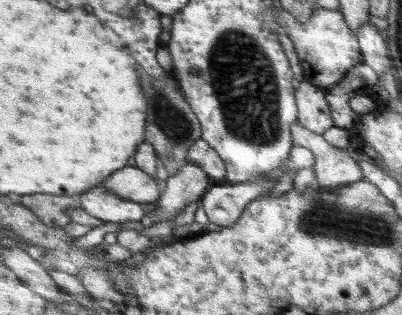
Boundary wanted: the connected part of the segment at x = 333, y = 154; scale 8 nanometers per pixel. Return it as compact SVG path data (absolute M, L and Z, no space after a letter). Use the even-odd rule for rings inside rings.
M294 122L290 128L294 145L308 148L315 156L313 172L320 186L319 191L357 183L363 179L361 169L356 160L345 151L328 144L319 133Z

